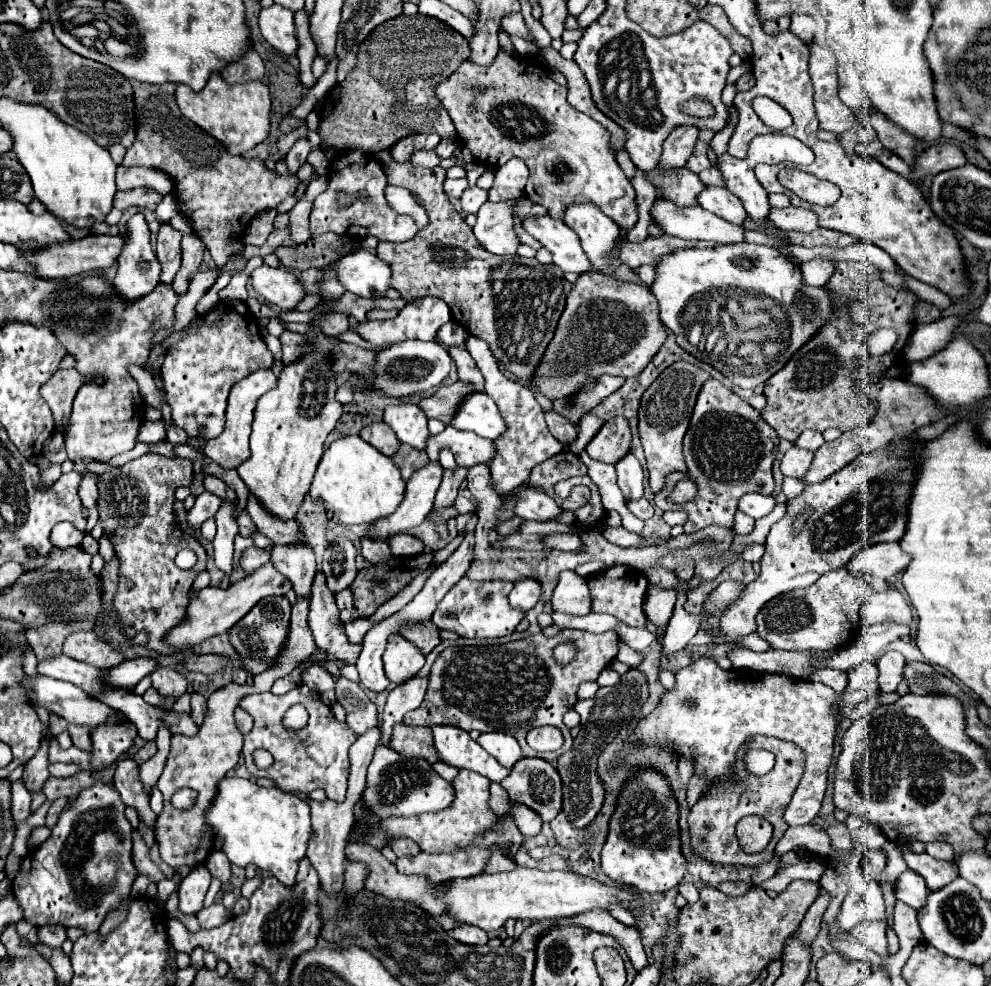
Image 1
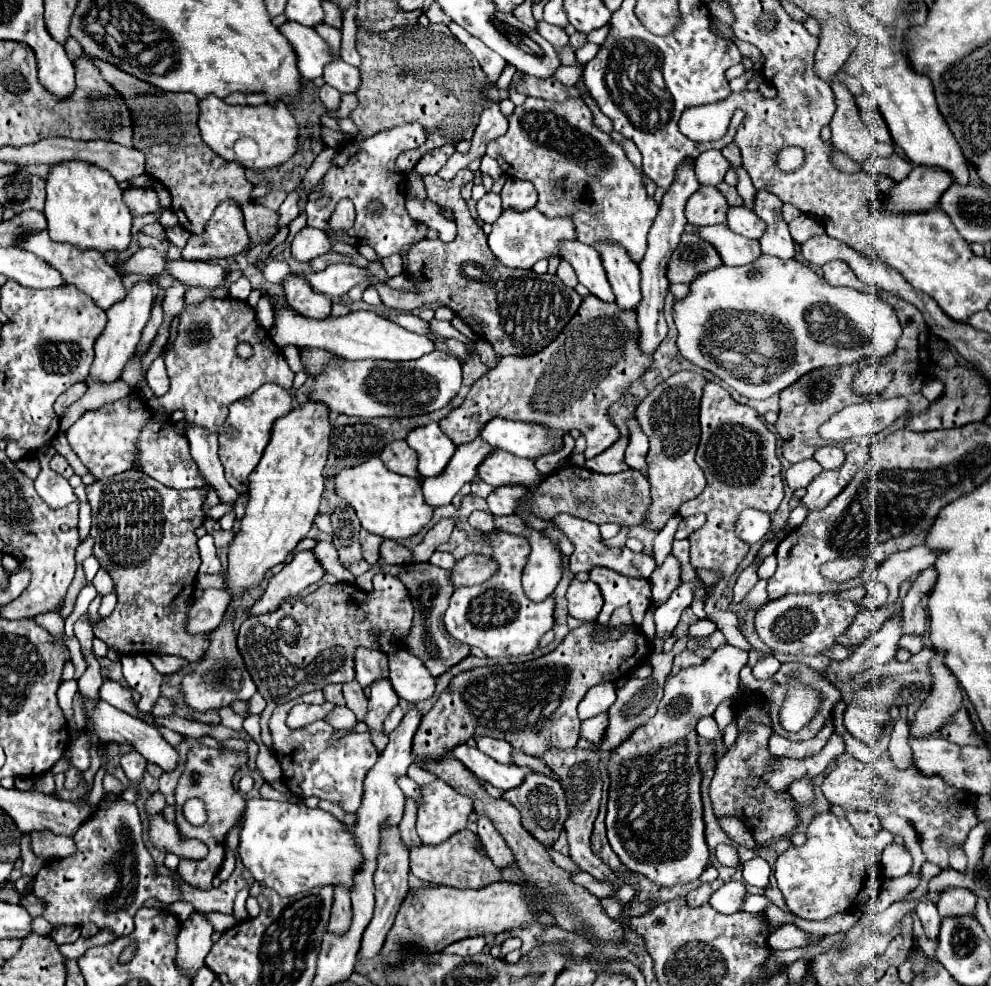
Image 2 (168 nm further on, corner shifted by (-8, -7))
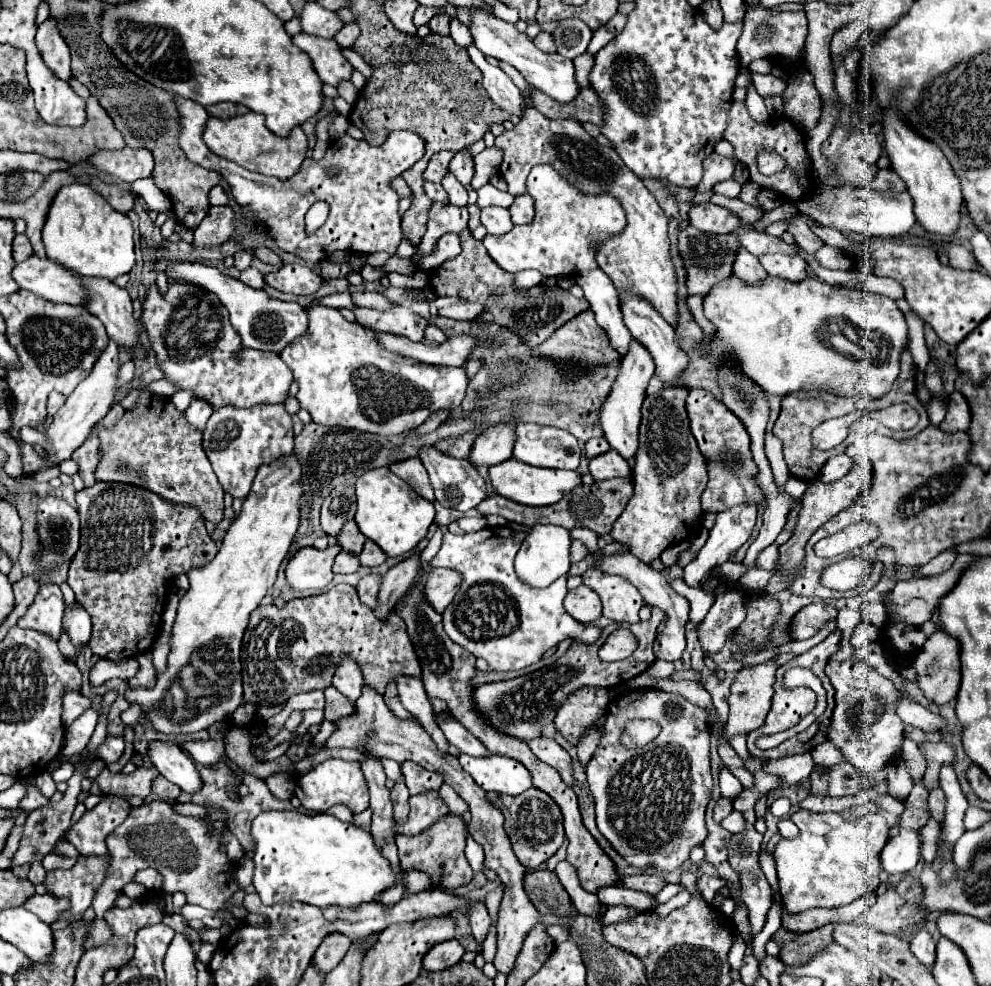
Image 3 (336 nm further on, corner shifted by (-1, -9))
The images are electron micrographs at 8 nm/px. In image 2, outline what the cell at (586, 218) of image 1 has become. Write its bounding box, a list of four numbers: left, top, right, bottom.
[592,241,640,309]

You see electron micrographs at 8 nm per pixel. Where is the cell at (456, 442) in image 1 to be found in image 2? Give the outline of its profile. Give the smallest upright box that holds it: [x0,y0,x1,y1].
[478,449,542,487]

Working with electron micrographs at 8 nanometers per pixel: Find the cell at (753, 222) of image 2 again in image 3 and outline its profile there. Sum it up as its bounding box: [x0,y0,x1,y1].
[735,227,797,257]

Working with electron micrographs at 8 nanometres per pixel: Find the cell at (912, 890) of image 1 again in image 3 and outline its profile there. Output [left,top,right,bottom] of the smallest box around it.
[911,929,935,969]

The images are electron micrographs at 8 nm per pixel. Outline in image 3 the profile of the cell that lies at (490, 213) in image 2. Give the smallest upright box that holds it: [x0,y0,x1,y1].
[481,207,513,235]

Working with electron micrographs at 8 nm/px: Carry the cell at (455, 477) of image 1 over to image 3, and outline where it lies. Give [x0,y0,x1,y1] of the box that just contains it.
[375,555,419,621]

